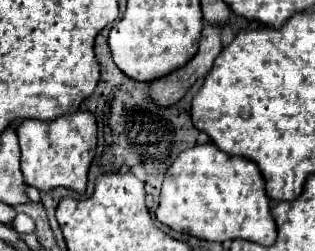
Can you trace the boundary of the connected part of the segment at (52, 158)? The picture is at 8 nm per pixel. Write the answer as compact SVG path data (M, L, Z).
M78 110L52 122L24 120L16 128L16 134L22 150L22 174L28 186L38 188L40 192L56 186L76 190L78 194L86 192L88 168L96 152L96 118L92 112Z

